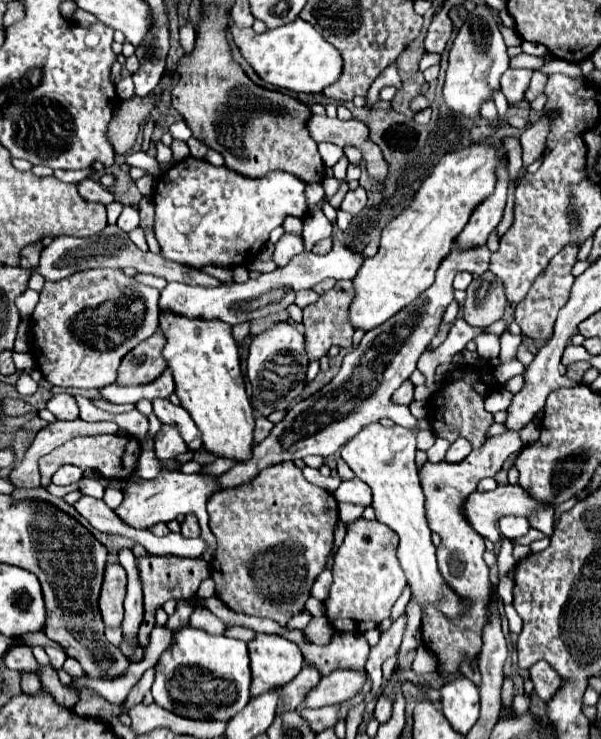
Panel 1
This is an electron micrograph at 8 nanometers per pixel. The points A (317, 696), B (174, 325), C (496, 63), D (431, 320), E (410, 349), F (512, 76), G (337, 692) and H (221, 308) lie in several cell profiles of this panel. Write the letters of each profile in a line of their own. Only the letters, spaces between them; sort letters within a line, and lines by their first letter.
A G
B
C
D E
F
H

